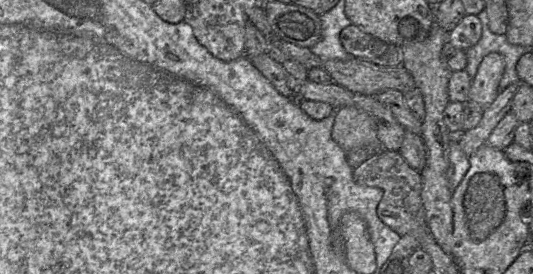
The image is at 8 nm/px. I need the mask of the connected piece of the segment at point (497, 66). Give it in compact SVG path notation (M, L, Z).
M492 52L486 55L472 80L469 101L487 108L496 99L499 90L499 83L505 70L505 60L499 53Z

